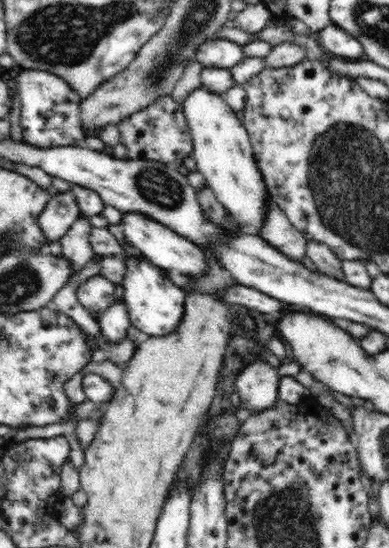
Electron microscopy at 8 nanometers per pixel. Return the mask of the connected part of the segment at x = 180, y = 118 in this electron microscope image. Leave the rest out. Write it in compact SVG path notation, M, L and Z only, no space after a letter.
M171 96L157 99L149 107L137 111L118 123L119 143L125 145L127 157L171 164L183 163L183 158L192 154L192 142L182 104Z

